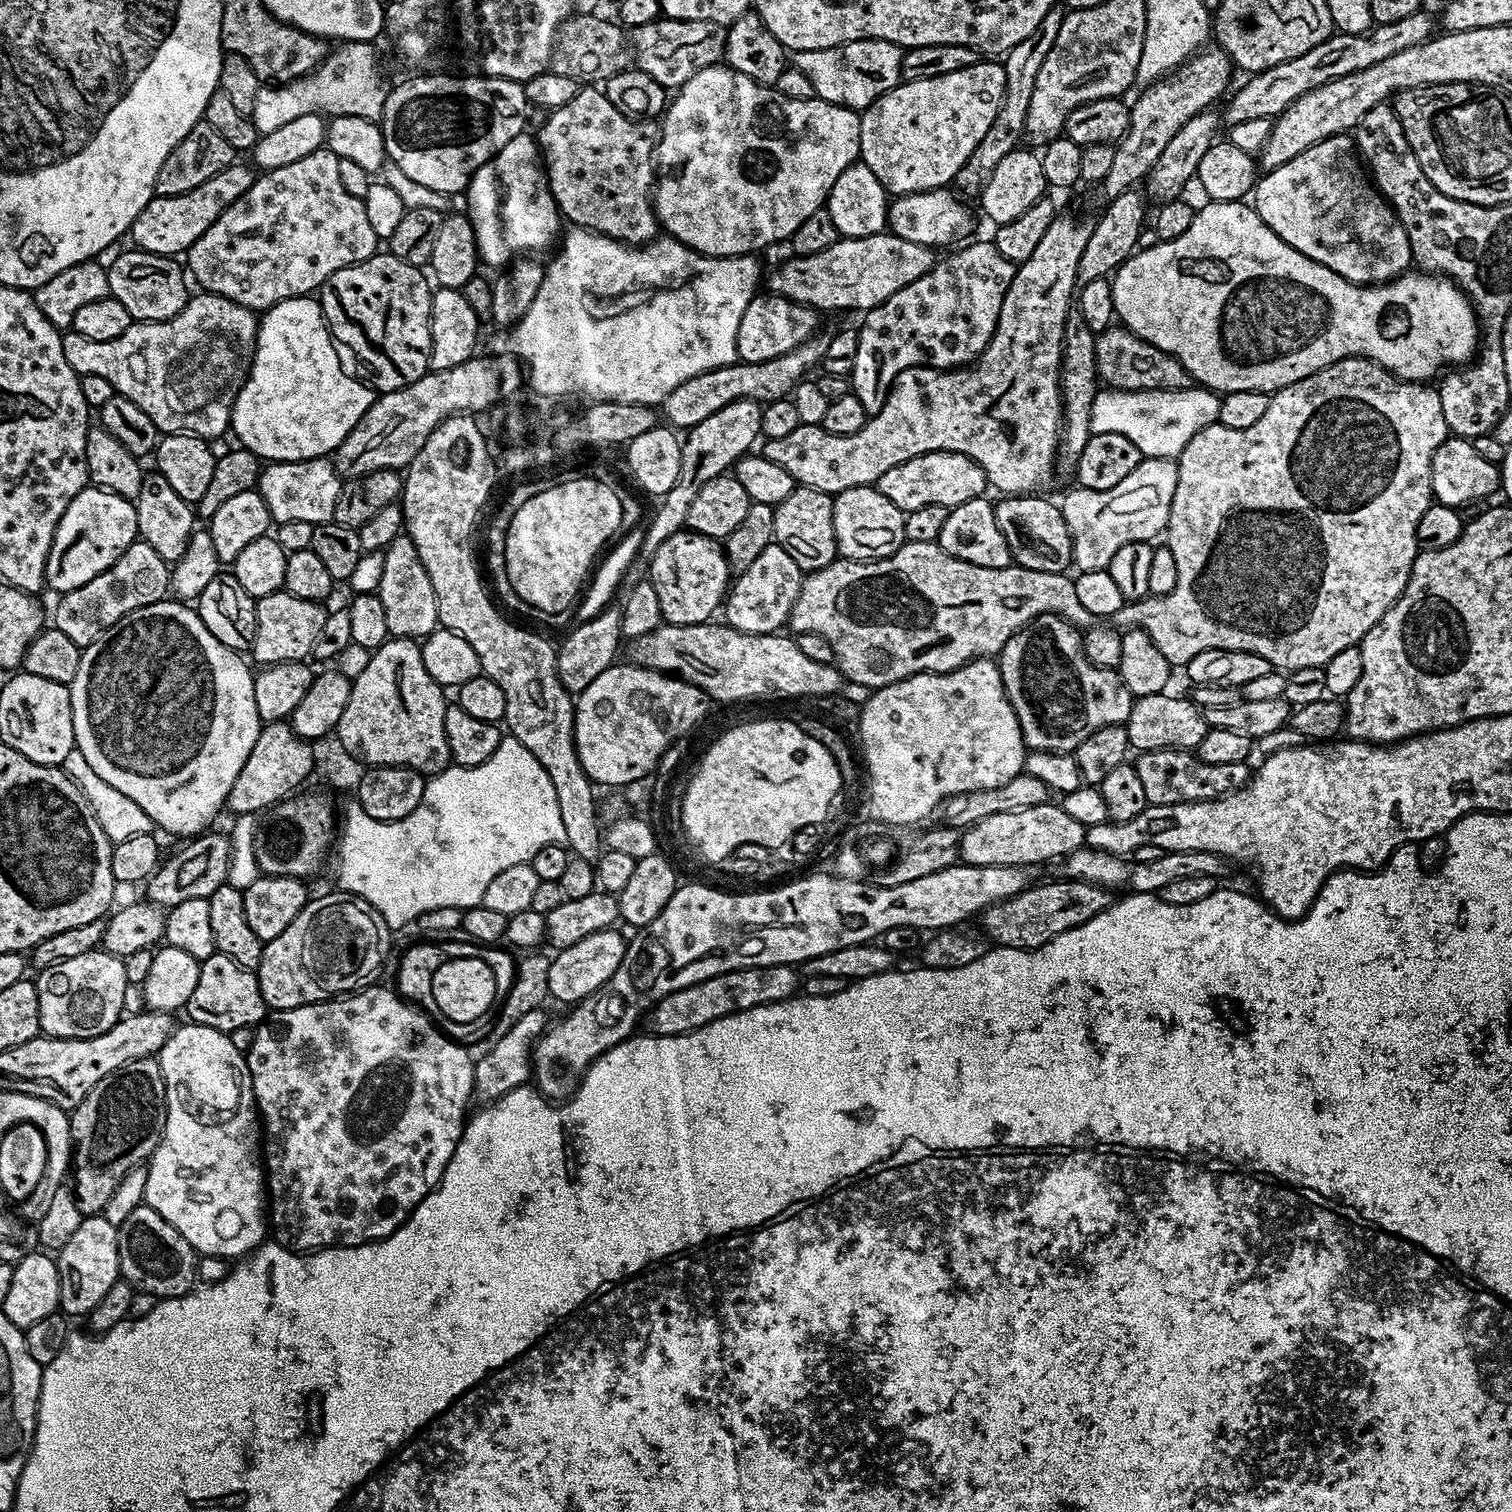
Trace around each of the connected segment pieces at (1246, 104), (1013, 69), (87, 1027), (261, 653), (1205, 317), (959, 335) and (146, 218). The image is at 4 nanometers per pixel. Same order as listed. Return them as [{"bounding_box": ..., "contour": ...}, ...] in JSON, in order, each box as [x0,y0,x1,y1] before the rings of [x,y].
[{"bounding_box":[1222,10,1433,125],"contour":[[[1421,10],[1402,18],[1393,24],[1376,24],[1370,34],[1348,34],[1337,31],[1323,40],[1314,50],[1306,50],[1298,58],[1290,62],[1282,62],[1278,66],[1270,66],[1264,72],[1247,77],[1248,80],[1232,96],[1228,109],[1222,112],[1225,125],[1254,122],[1254,118],[1272,120],[1290,107],[1302,94],[1330,82],[1334,78],[1342,78],[1346,74],[1354,74],[1358,70],[1366,70],[1374,66],[1374,62],[1382,62],[1382,58],[1390,58],[1390,54],[1398,54],[1398,50],[1406,50],[1410,46],[1420,44],[1433,35],[1432,20]]]},{"bounding_box":[954,10,1065,197],"contour":[[[1053,10],[1038,22],[1038,30],[1030,34],[1030,38],[1022,38],[1018,46],[1014,46],[1003,57],[1004,73],[1006,74],[1006,90],[1004,103],[998,110],[994,122],[990,122],[990,130],[986,130],[982,142],[974,146],[974,154],[966,158],[962,170],[958,170],[954,181],[954,188],[961,197],[979,197],[983,192],[986,182],[990,182],[990,174],[994,174],[994,166],[1006,158],[1006,154],[1017,151],[1025,139],[1026,114],[1030,110],[1030,98],[1034,98],[1034,86],[1038,78],[1038,70],[1042,70],[1042,62],[1046,62],[1046,54],[1050,54],[1050,46],[1054,46],[1054,38],[1058,38],[1058,30],[1062,30],[1065,13]]]},{"bounding_box":[35,950,130,1040],"contour":[[[103,950],[78,954],[78,958],[66,958],[66,962],[39,969],[35,981],[40,1031],[63,1040],[85,1040],[106,1034],[122,1019],[124,999],[130,991],[124,960]]]},{"bounding_box":[250,590,329,666],"contour":[[[283,590],[275,592],[274,594],[266,594],[265,596],[259,597],[259,599],[256,600],[256,629],[254,630],[254,642],[250,649],[251,659],[253,661],[256,659],[258,662],[257,665],[267,666],[270,664],[291,664],[293,660],[304,660],[305,658],[311,657],[314,638],[318,638],[318,633],[322,631],[322,626],[326,623],[326,618],[328,617],[329,609],[324,607],[325,605],[323,603],[307,600],[306,598],[294,598],[294,594],[290,594]]]},{"bounding_box":[1111,200,1482,394],"contour":[[[1214,200],[1205,205],[1204,209],[1201,207],[1197,211],[1186,234],[1178,234],[1178,238],[1173,240],[1161,240],[1153,248],[1139,249],[1111,277],[1114,310],[1119,323],[1129,328],[1138,338],[1158,346],[1158,350],[1166,350],[1166,354],[1178,358],[1178,362],[1182,362],[1182,366],[1197,385],[1210,388],[1217,394],[1234,390],[1258,390],[1271,394],[1351,356],[1360,356],[1364,360],[1381,364],[1385,370],[1393,372],[1402,380],[1428,382],[1436,371],[1439,373],[1445,366],[1463,366],[1477,355],[1482,329],[1476,319],[1472,301],[1454,281],[1435,274],[1421,274],[1419,271],[1409,270],[1395,280],[1382,284],[1351,284],[1346,278],[1334,274],[1334,270],[1314,262],[1309,256],[1294,250],[1285,240],[1278,238],[1278,234],[1274,234],[1274,230],[1270,230],[1270,226],[1262,222],[1255,207],[1248,205],[1247,208],[1247,203],[1239,200]]]},{"bounding_box":[850,240,1017,413],"contour":[[[980,240],[977,244],[975,242],[965,243],[963,246],[957,247],[955,250],[949,251],[949,256],[937,259],[936,263],[932,265],[932,269],[926,274],[922,274],[922,278],[918,278],[914,282],[910,282],[910,286],[902,286],[902,290],[898,290],[898,294],[890,294],[890,298],[886,298],[886,302],[882,302],[878,306],[867,309],[863,313],[864,321],[858,324],[858,331],[860,337],[858,338],[858,358],[854,358],[854,370],[850,377],[850,392],[858,398],[858,402],[862,402],[862,406],[866,406],[868,413],[882,410],[882,406],[886,402],[888,392],[892,388],[893,382],[898,378],[898,374],[902,374],[902,370],[907,368],[942,368],[951,370],[961,366],[967,366],[975,361],[984,352],[984,347],[990,342],[990,338],[996,329],[998,322],[998,314],[1002,310],[1002,298],[1006,298],[1006,290],[1010,286],[1010,282],[1014,278],[1017,265],[1013,264],[1011,260],[1002,258],[1002,254],[996,249],[995,243]]]},{"bounding_box":[130,162,257,258],"contour":[[[233,162],[226,170],[214,174],[214,178],[206,178],[202,186],[194,190],[186,190],[186,194],[174,194],[173,196],[153,195],[152,201],[134,218],[130,229],[130,237],[137,249],[159,256],[171,256],[173,258],[187,253],[188,247],[210,230],[210,226],[220,215],[226,211],[250,186],[256,181],[257,173],[247,163]]]}]

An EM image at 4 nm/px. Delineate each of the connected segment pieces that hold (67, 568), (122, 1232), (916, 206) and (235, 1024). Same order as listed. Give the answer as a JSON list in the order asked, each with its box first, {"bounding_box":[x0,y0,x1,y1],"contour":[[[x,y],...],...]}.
[{"bounding_box":[45,486,138,594],"contour":[[[86,486],[66,506],[66,514],[54,530],[50,554],[46,558],[45,585],[56,594],[78,590],[90,578],[98,578],[138,539],[138,514],[135,503],[105,488]]]},{"bounding_box":[118,1203,197,1298],"contour":[[[137,1203],[137,1208],[132,1208],[124,1216],[124,1221],[118,1224],[118,1258],[120,1259],[120,1274],[127,1280],[137,1292],[149,1292],[158,1298],[171,1298],[173,1296],[185,1296],[192,1291],[196,1280],[196,1260],[197,1252],[192,1249],[190,1242],[158,1214],[149,1204]]]},{"bounding_box":[887,187,976,248],"contour":[[[947,187],[895,197],[888,205],[887,227],[892,235],[908,242],[931,248],[948,248],[973,237],[971,234],[976,222],[973,212],[965,204],[955,191]]]},{"bounding_box":[187,952,266,1034],"contour":[[[221,952],[201,960],[198,983],[194,985],[194,994],[190,994],[188,999],[187,1012],[191,1023],[210,1026],[219,1032],[236,1034],[239,1028],[251,1029],[266,1015],[266,1005],[255,971],[238,966],[234,958],[226,958],[226,954]]]}]

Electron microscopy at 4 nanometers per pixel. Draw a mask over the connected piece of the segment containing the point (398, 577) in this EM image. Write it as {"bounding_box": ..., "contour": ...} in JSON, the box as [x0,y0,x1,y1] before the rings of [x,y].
{"bounding_box":[378,534,440,641],"contour":[[[406,534],[396,536],[394,542],[383,549],[383,554],[382,582],[378,595],[382,607],[386,609],[389,637],[419,641],[436,631],[440,623],[434,586],[430,586],[430,574],[426,574],[426,566],[422,566],[422,558],[418,558],[418,550]]]}

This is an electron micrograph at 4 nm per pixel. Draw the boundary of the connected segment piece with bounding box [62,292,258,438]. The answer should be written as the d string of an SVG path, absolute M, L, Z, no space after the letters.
M204 292L201 296L193 295L188 301L188 305L179 312L174 318L169 320L154 320L151 322L133 322L133 324L124 331L121 336L114 338L110 342L94 342L90 338L82 338L82 334L71 330L65 331L62 335L62 350L66 354L66 362L70 362L70 366L80 376L86 374L98 374L101 378L106 378L106 382L110 382L110 386L114 386L116 395L130 398L130 402L134 402L134 406L141 408L150 418L150 422L154 422L154 426L164 434L191 434L201 438L211 438L214 436L224 436L229 431L232 423L232 407L236 401L238 390L243 386L245 378L248 376L248 367L252 365L252 355L256 353L256 325L258 316L255 311L246 306L242 306L238 302L234 302L230 298L226 298L223 294L216 296L212 292Z

